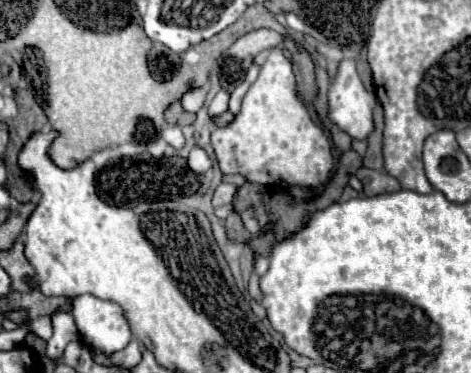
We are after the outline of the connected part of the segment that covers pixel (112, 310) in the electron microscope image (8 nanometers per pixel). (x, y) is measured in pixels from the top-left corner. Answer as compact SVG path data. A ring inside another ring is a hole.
M79 295L69 301L73 303L71 313L85 345L113 353L131 341L129 321L117 303L101 301L93 295Z

